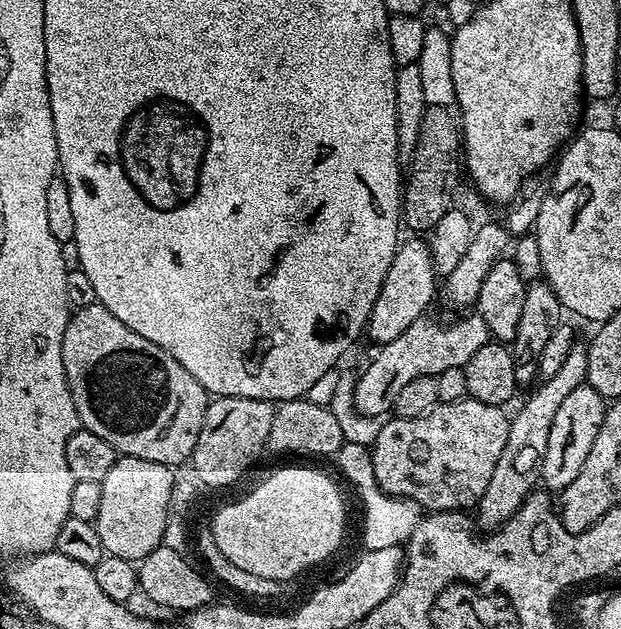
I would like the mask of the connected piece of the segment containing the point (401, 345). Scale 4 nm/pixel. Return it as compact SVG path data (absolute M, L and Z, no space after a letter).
M432 314L419 316L414 326L402 330L394 342L386 342L375 350L376 357L360 376L356 389L350 392L356 411L367 416L387 417L392 412L394 398L413 378L439 376L450 367L463 368L482 345L489 343L486 322L479 314L460 314L457 320L435 320Z

